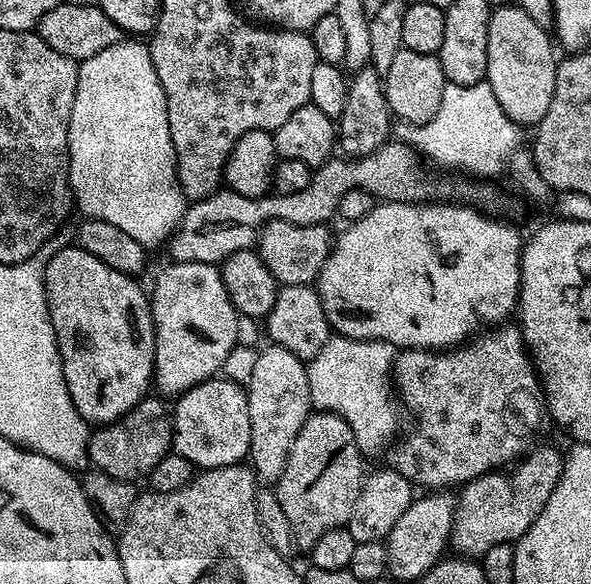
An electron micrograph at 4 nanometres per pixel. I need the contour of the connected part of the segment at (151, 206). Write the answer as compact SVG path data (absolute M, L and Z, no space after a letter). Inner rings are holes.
M124 40L113 44L113 48L105 48L105 52L97 52L97 56L89 56L89 60L79 63L77 76L77 92L73 96L73 112L69 116L69 160L71 161L71 188L74 201L84 210L84 215L105 220L105 224L113 224L121 228L137 240L137 244L154 248L168 241L179 226L185 209L183 189L179 183L179 173L175 163L173 140L169 136L169 112L165 104L165 92L161 88L161 80L157 80L157 68L153 68L151 47L143 40Z

